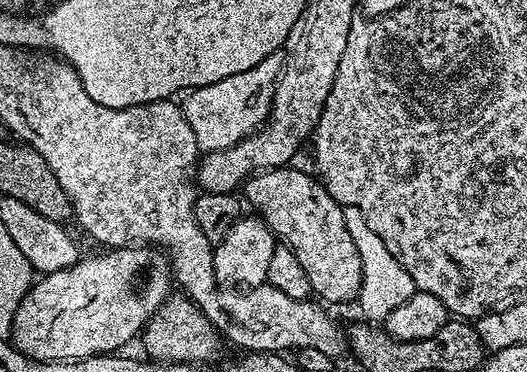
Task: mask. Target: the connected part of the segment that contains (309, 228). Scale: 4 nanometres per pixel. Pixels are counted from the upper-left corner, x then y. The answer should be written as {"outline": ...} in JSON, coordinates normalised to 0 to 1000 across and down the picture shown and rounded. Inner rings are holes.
{"outline":[[[560,452],[501,454],[495,465],[484,465],[478,476],[471,476],[459,500],[459,527],[465,540],[465,527],[469,527],[471,546],[484,559],[478,565],[499,586],[516,626],[524,632],[545,626],[541,653],[552,667],[556,685],[564,685],[564,707],[571,707],[579,739],[586,739],[592,790],[607,812],[630,809],[636,820],[647,817],[649,809],[672,812],[681,796],[689,731],[685,728],[685,685],[677,685],[677,653],[670,653],[670,632],[662,632],[655,610],[653,554],[643,551],[622,524],[620,500],[603,473],[588,476],[586,468]]]}

